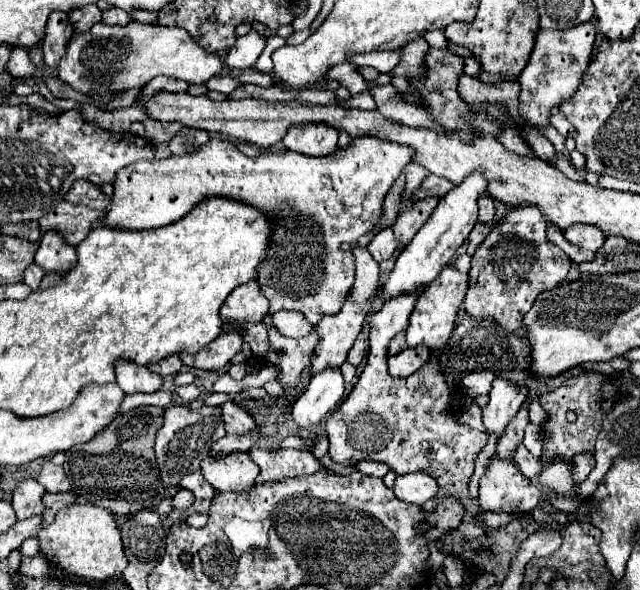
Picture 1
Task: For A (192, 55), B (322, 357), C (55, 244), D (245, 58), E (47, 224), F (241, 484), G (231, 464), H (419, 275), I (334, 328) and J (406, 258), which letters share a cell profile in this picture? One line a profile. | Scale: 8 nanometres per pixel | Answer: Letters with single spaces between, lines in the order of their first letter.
A
B I
C
D
E
F G
H J

